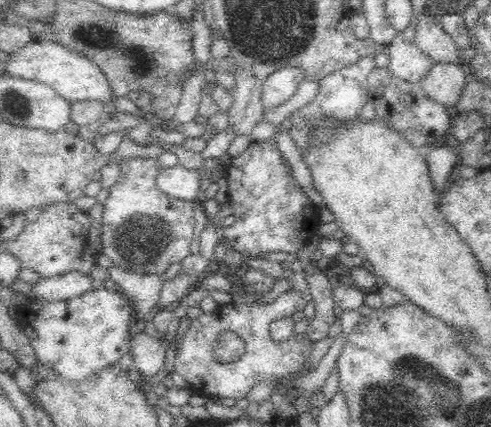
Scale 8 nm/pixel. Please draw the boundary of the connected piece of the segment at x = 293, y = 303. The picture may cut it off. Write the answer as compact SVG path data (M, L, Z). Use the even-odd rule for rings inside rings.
M290 287L288 291L280 293L276 299L268 303L234 301L224 307L218 305L214 311L208 313L200 311L194 319L190 319L186 333L178 343L174 357L174 371L178 371L184 377L184 381L188 381L188 389L194 395L220 397L220 399L230 397L236 401L244 399L258 383L268 383L272 379L288 377L294 373L306 373L316 345L316 341L310 339L310 331L302 335L294 333L286 341L274 341L274 337L270 337L270 325L274 323L274 319L284 315L294 315L304 307L306 307L304 297ZM224 331L236 333L246 343L246 353L234 363L220 363L214 359L214 347L218 335Z

